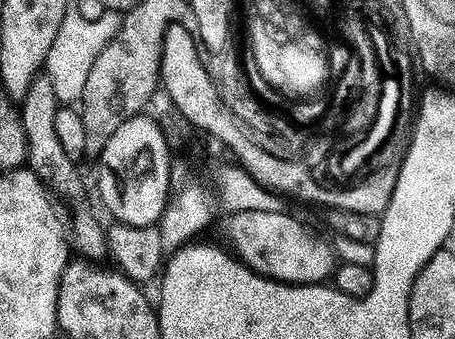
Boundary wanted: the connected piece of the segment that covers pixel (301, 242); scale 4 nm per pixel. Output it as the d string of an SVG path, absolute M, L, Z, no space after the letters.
M239 211L229 213L221 225L228 248L248 269L269 277L272 281L286 281L289 285L319 285L334 276L339 258L334 246L329 245L313 229L308 229L288 211Z

